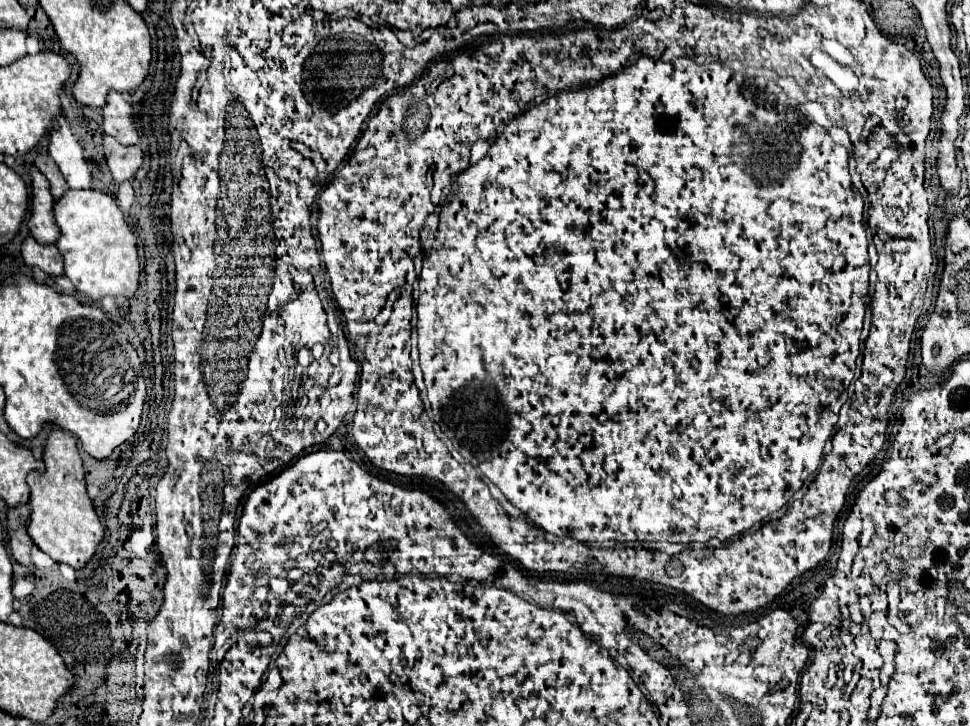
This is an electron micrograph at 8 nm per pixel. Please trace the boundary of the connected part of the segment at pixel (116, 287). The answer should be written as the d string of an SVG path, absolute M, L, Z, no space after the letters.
M69 189L63 197L55 199L53 215L61 233L55 245L63 255L65 275L75 289L93 301L99 301L103 295L133 297L141 271L137 239L113 197L95 189Z

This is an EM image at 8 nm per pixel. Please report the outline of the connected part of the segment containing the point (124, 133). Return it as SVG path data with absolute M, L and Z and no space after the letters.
M111 91L103 105L103 131L121 145L135 145L139 141L139 133L131 121L131 105L117 91Z

